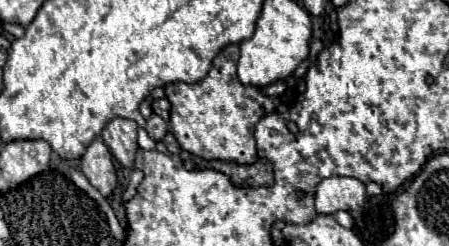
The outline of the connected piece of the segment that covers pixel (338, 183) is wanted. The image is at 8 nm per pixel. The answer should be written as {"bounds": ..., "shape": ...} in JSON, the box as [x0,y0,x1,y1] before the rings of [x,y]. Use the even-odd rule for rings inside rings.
{"bounds":[314,176,366,214],"shape":[[[332,176],[322,180],[314,192],[316,212],[334,214],[338,210],[358,210],[366,200],[366,186],[356,178]]]}

